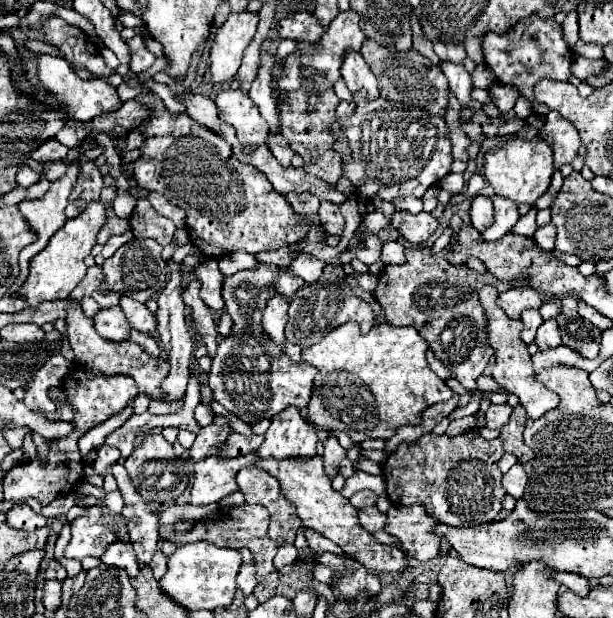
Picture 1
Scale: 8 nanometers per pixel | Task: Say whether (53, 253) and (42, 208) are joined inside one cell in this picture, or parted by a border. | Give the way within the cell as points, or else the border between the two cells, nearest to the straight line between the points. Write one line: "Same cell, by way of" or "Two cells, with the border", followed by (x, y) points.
Two cells, with the border (17, 297), (19, 289), (28, 277), (30, 260), (44, 250), (48, 240), (60, 228), (64, 227), (67, 219)

